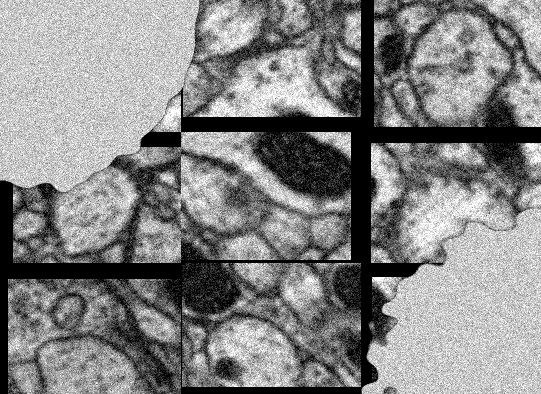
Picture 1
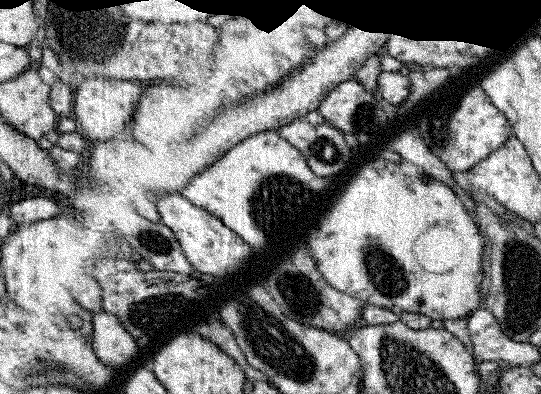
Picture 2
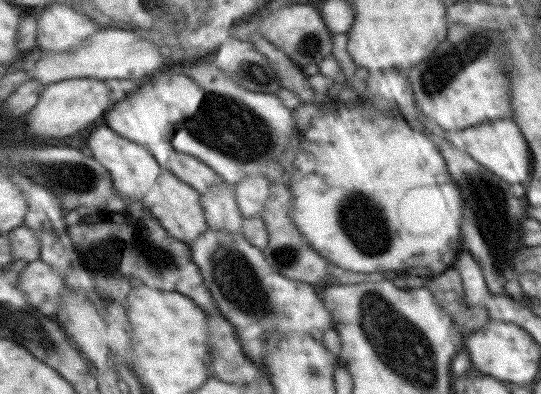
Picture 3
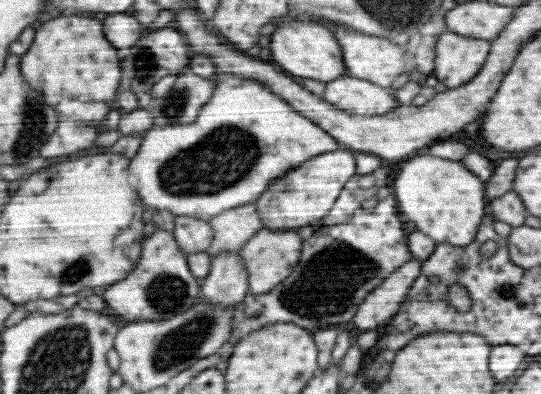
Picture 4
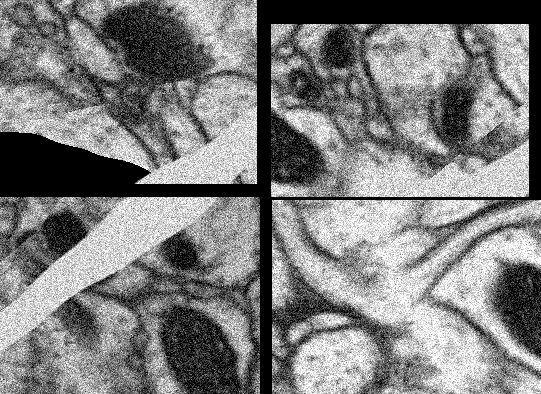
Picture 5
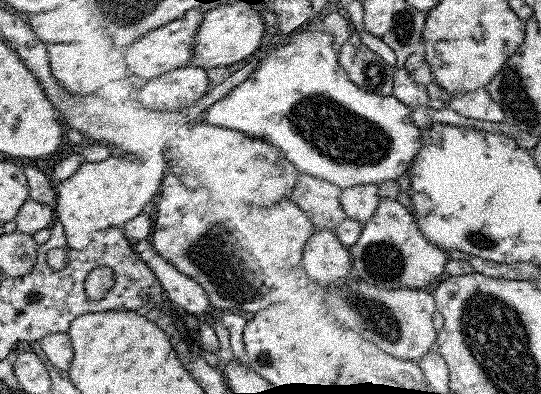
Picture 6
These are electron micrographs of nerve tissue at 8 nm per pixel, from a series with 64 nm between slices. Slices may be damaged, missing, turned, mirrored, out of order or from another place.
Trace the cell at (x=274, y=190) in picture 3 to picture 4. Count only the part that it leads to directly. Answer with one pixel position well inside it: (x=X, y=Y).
(x=159, y=286)

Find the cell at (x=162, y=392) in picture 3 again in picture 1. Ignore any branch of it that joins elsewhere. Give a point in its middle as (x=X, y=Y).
(x=258, y=361)

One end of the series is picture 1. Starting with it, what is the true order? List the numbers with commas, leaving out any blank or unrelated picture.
1, 6, 4, 5, 2, 3

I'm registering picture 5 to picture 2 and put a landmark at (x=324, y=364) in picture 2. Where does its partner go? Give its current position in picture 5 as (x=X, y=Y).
(x=99, y=323)

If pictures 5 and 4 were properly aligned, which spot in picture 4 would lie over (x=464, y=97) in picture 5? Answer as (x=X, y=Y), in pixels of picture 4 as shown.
(x=28, y=96)

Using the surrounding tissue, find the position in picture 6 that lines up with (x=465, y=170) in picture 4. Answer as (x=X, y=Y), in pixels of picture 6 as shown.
(x=72, y=175)

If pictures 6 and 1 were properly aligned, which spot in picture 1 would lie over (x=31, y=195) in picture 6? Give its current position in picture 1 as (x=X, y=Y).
(x=22, y=201)

